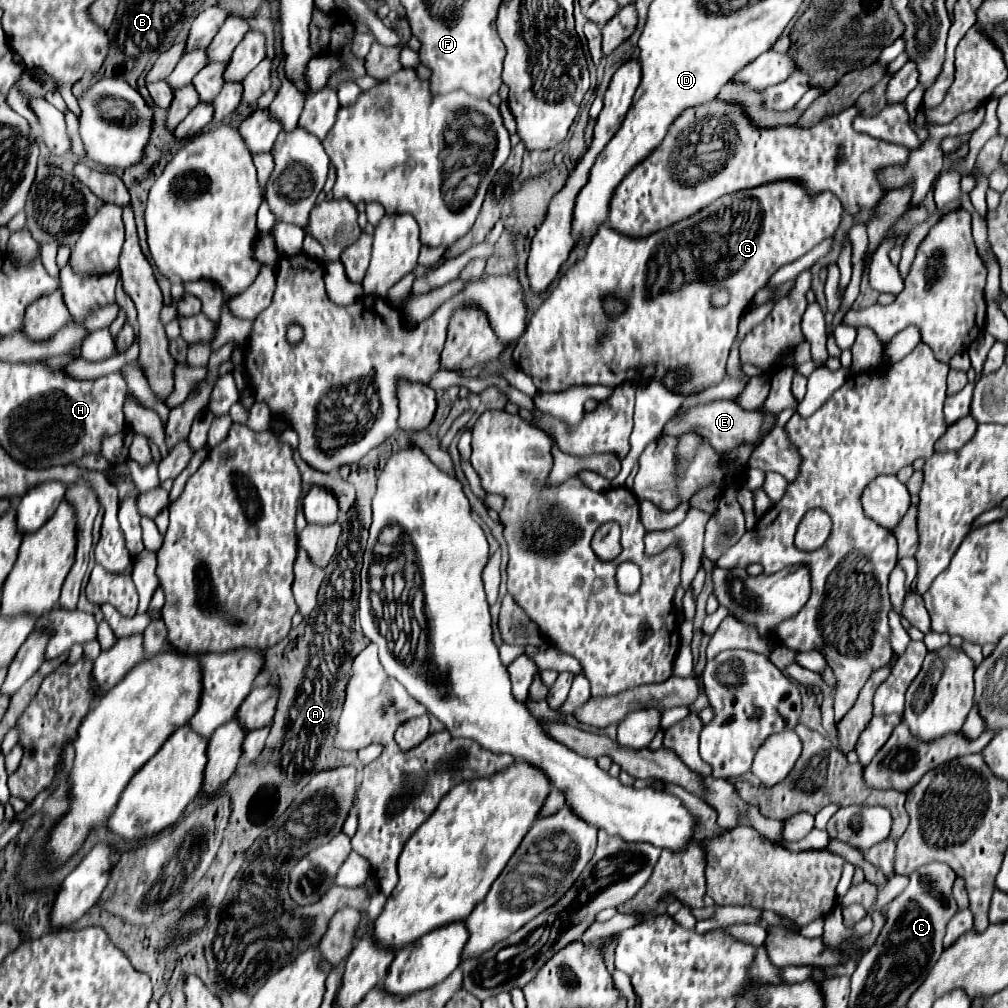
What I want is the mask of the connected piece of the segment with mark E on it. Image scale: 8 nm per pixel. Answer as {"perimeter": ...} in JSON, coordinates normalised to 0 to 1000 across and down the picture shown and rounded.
{"perimeter":[[[715,396],[715,398],[705,398],[701,402],[691,402],[676,412],[672,410],[666,418],[662,418],[658,430],[666,430],[668,434],[672,434],[678,428],[691,428],[701,434],[707,447],[719,451],[719,447],[725,447],[727,443],[731,443],[731,439],[751,439],[751,436],[755,436],[755,416],[759,416],[759,412],[755,412],[753,406],[739,408],[729,398]]]}

